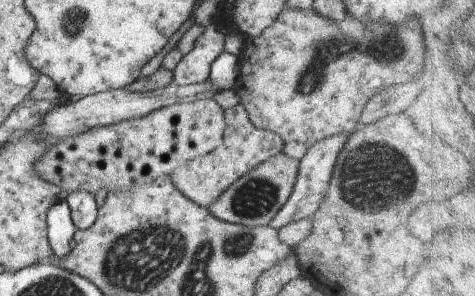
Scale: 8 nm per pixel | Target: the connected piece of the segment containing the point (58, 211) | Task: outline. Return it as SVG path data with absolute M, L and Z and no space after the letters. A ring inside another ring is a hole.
M56 198L46 212L46 238L52 253L56 258L64 258L70 252L70 239L75 232L71 222L71 213L63 199Z

